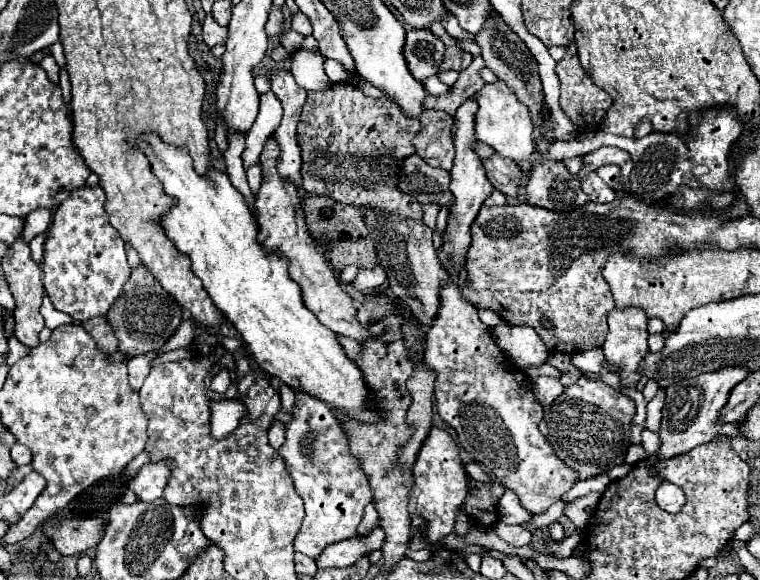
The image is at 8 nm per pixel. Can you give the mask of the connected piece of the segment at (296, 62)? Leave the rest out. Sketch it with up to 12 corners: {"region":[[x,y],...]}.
{"region":[[297,50],[293,54],[295,82],[305,90],[325,90],[322,54]]}

